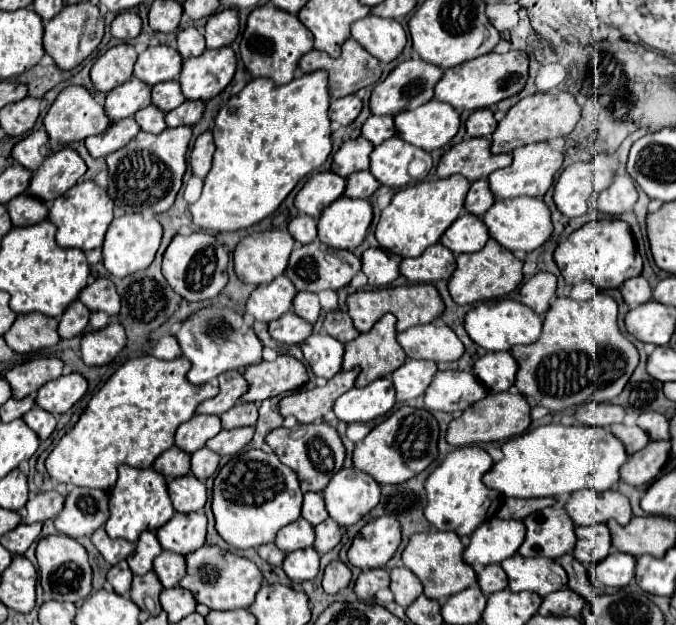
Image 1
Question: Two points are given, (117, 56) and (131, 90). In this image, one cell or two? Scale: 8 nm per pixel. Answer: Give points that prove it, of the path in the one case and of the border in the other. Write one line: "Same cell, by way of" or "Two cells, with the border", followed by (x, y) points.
Two cells, with the border (107, 94), (110, 91), (112, 91), (112, 89), (115, 89), (116, 87), (123, 85), (124, 83), (126, 83), (126, 81), (129, 81), (133, 76)

